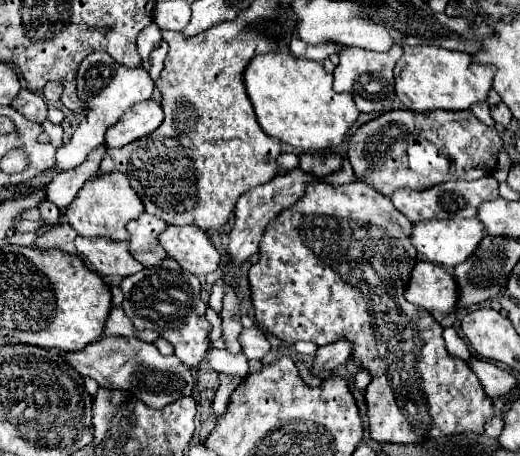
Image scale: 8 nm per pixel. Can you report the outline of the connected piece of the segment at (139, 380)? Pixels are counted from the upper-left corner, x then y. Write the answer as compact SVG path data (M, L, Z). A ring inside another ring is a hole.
M101 336L85 350L79 350L75 354L63 352L63 356L83 376L91 376L101 386L109 386L109 388L121 386L123 390L133 390L137 398L141 398L147 406L155 406L155 408L165 408L167 404L183 396L191 396L193 388L197 386L191 368L187 368L177 356L161 356L155 346L137 342L137 338L125 340L125 338Z

